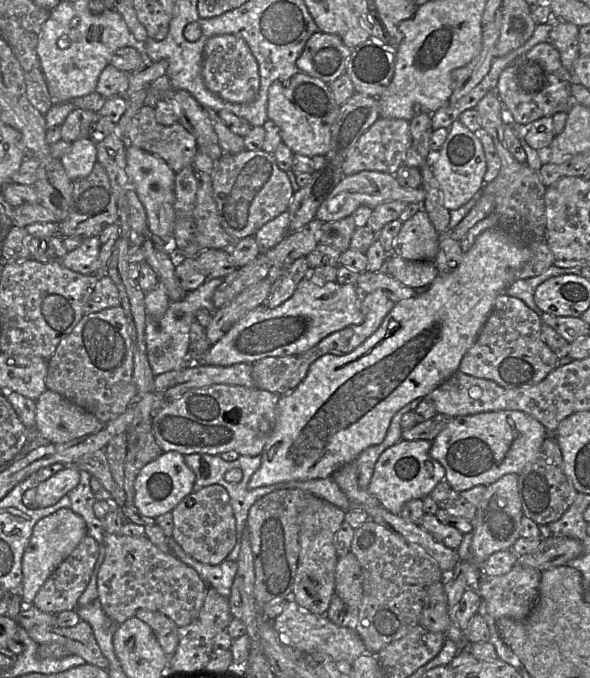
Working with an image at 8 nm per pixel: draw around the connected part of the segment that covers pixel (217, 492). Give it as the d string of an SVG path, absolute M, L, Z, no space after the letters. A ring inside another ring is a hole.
M212 484L191 492L171 511L172 538L183 551L203 564L218 565L232 551L236 542L236 525L229 495L224 487Z

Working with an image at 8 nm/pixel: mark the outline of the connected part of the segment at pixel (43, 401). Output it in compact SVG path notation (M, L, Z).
M49 389L35 402L35 432L46 443L65 443L93 434L105 424L90 412Z

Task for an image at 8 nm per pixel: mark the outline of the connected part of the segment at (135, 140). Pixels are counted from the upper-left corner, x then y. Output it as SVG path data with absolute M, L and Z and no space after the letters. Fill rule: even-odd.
M143 105L132 118L128 125L126 142L162 158L175 173L192 166L198 151L196 138L179 121L170 126L159 124L154 108L149 105Z

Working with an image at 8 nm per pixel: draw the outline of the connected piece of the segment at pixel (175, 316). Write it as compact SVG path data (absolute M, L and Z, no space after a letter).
M222 277L207 279L195 290L186 293L179 301L170 301L166 313L160 319L154 319L146 313L145 342L147 357L154 376L181 370L195 363L190 353L190 327L196 320L196 312L205 309L211 314L216 310L212 301L216 288L223 282Z

